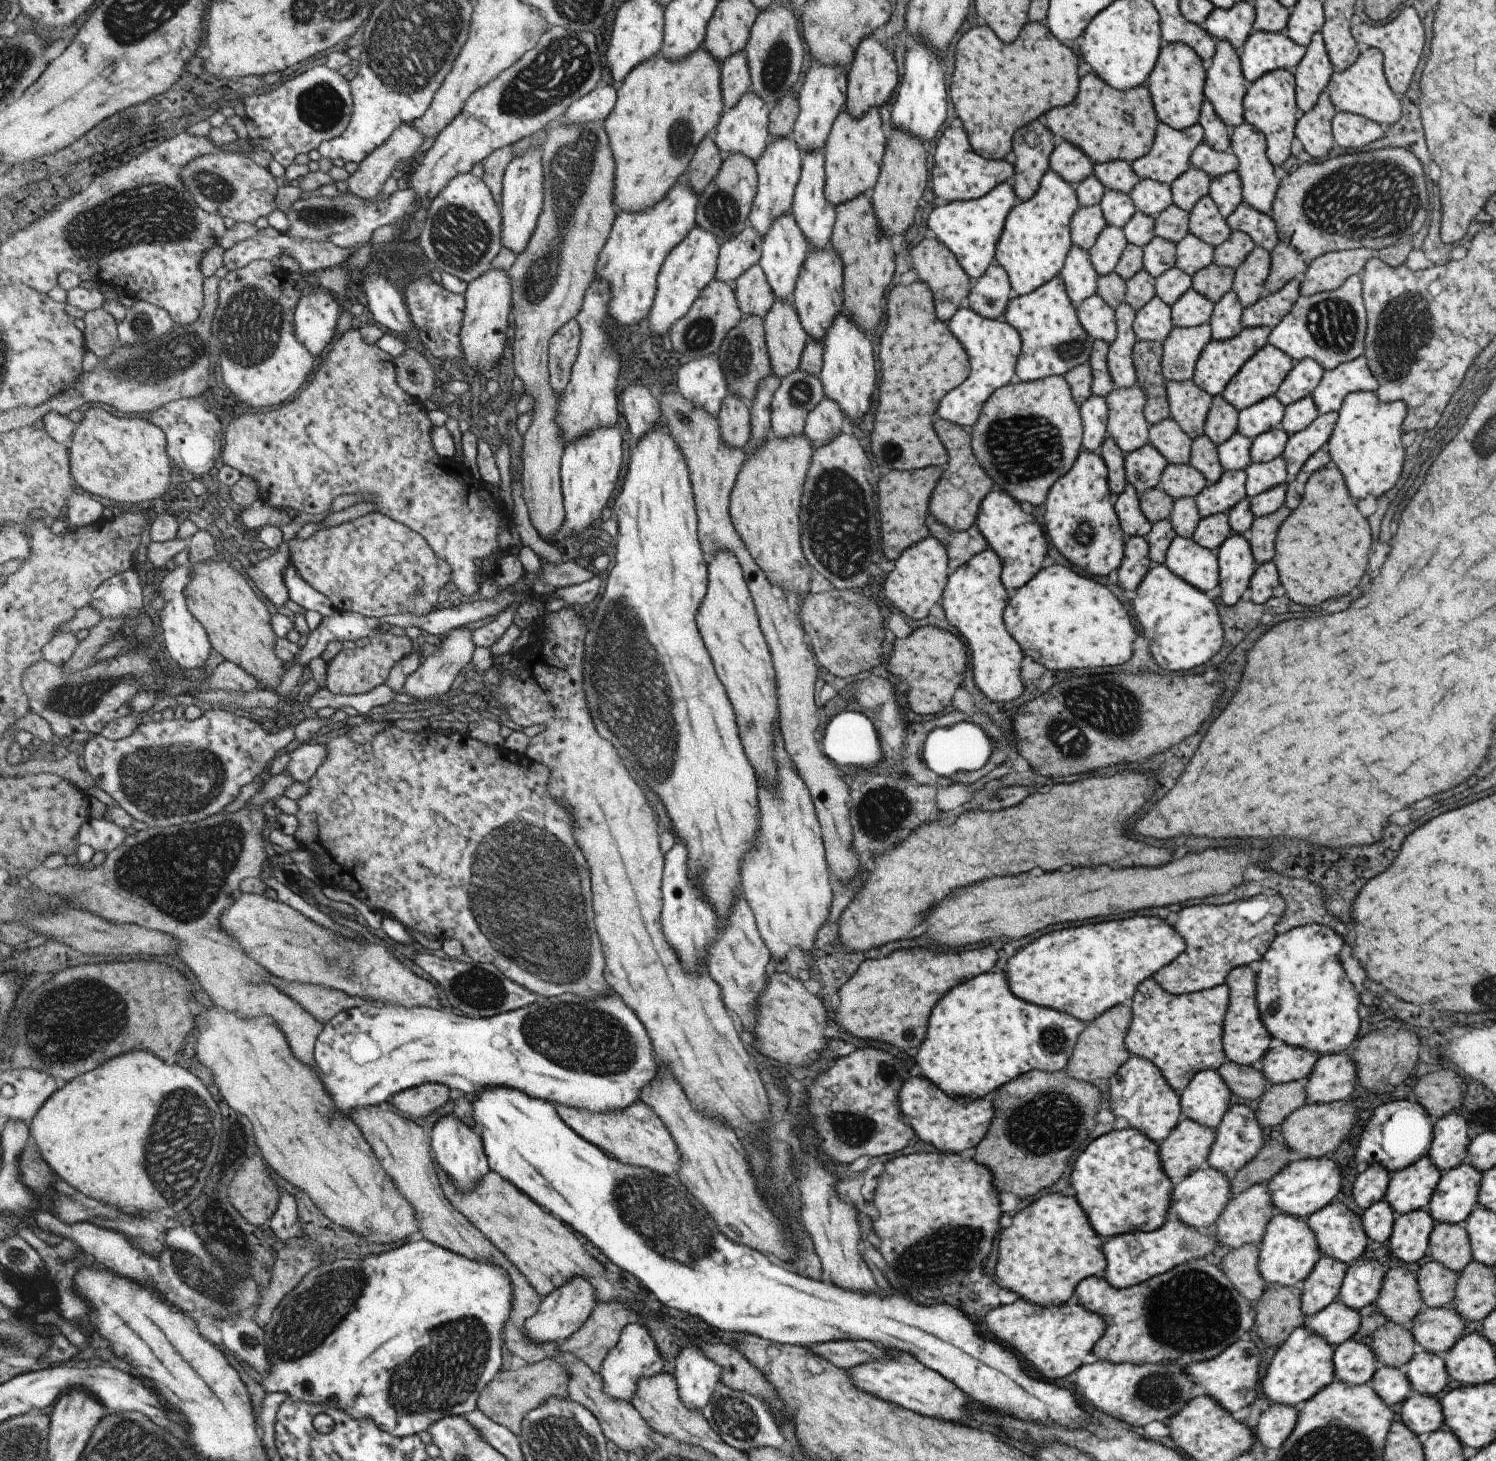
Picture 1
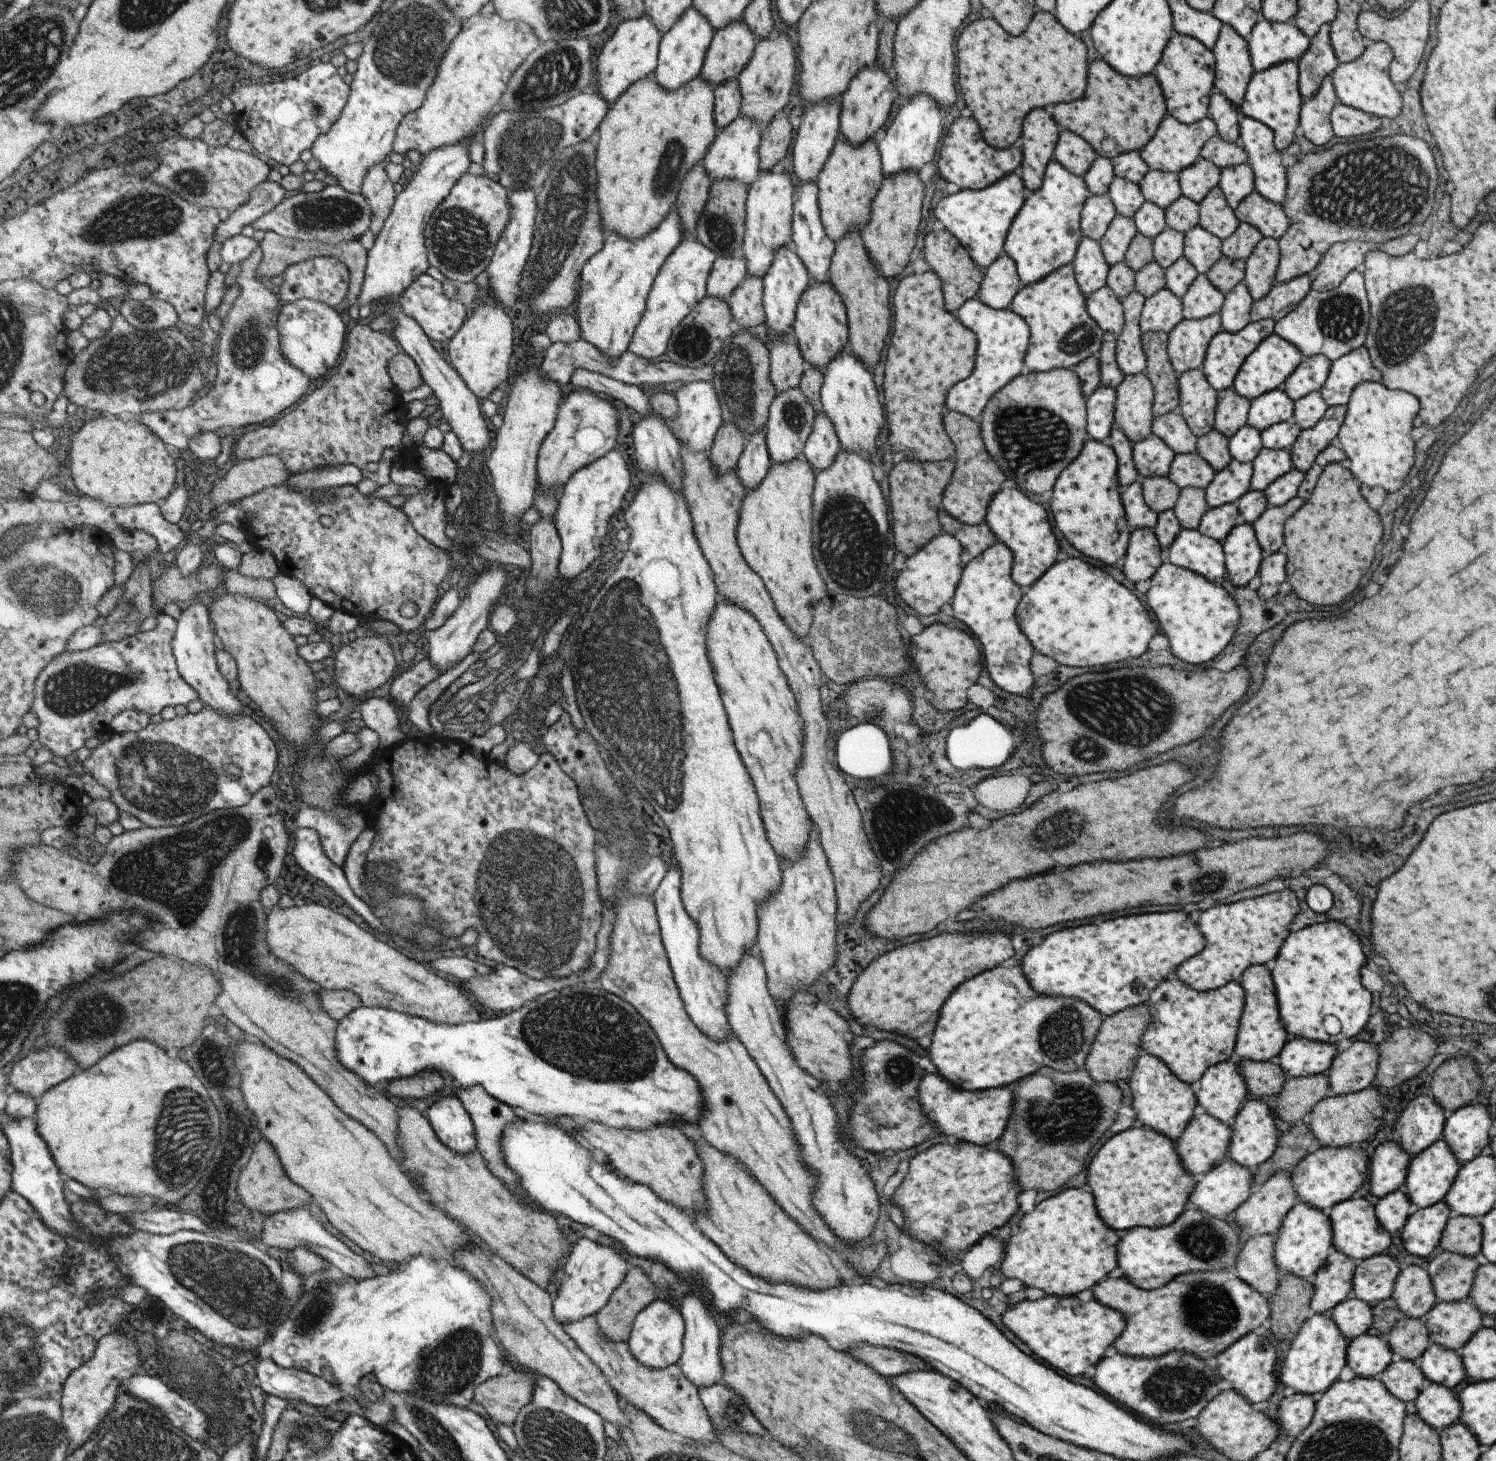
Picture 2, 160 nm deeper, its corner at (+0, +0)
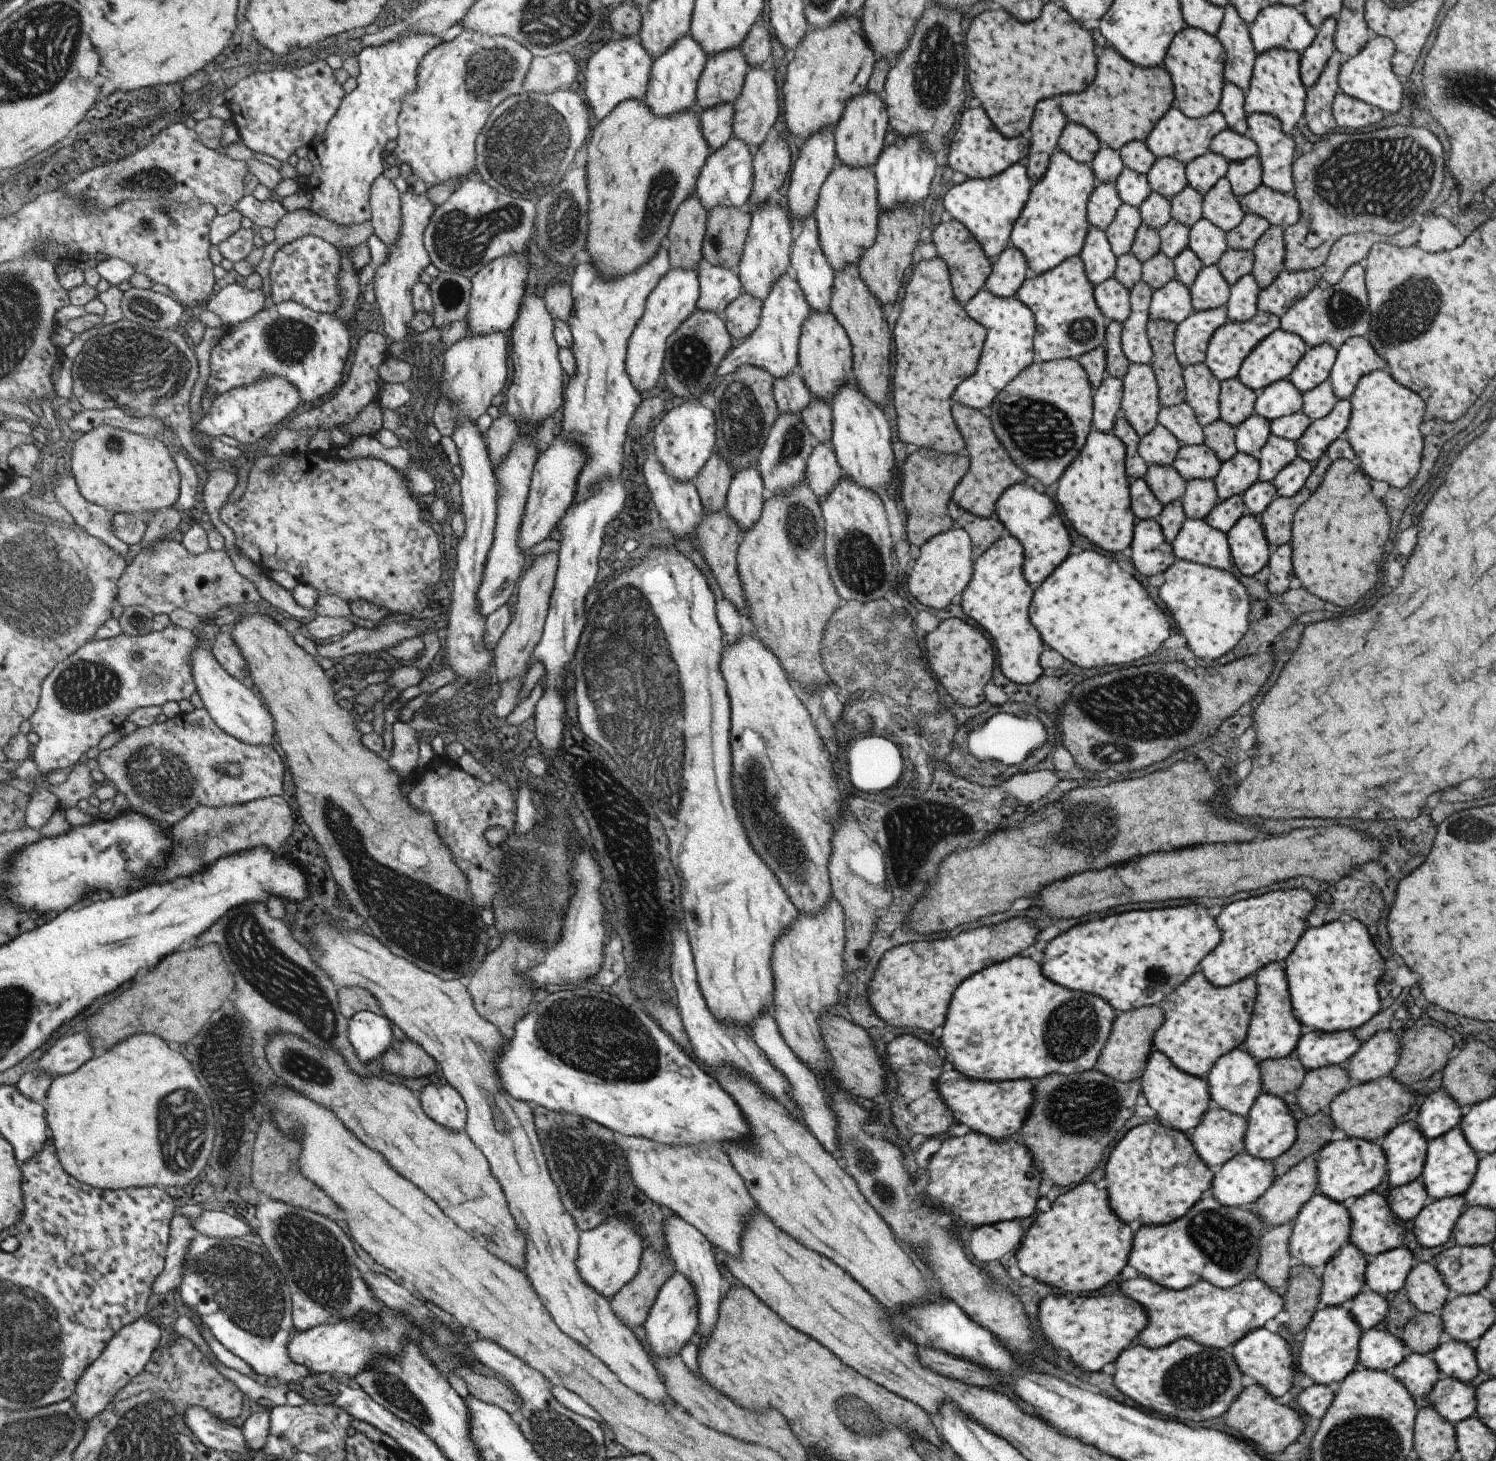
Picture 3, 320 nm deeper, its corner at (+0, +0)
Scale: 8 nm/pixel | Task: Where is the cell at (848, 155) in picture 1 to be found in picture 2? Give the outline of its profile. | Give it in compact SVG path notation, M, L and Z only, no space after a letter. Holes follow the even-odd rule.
M839 137L816 178L820 221L826 235L834 242L849 231L861 232L870 219L871 203L883 179L879 153L874 139L852 147Z

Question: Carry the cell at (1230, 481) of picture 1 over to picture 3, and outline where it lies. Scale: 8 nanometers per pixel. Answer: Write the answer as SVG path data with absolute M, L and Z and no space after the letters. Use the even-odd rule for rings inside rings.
M1237 451L1230 459L1223 461L1213 478L1219 501L1230 496L1243 494L1258 480L1258 459Z

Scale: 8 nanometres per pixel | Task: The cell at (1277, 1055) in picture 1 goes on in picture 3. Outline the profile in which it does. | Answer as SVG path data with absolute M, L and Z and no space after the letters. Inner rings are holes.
M1306 1030L1302 1032L1294 1050L1301 1064L1309 1070L1346 1064L1360 1044L1348 1030L1330 1033Z

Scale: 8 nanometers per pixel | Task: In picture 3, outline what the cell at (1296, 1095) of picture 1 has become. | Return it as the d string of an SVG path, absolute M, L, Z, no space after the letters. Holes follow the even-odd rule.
M1327 1065L1309 1069L1295 1093L1296 1103L1306 1116L1327 1109L1341 1091L1350 1086L1344 1065Z

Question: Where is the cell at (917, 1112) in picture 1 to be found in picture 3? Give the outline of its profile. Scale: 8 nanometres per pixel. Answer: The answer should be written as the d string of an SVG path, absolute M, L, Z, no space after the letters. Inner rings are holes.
M954 1068L942 1072L936 1080L940 1099L951 1111L955 1123L966 1124L971 1131L992 1139L1015 1137L1023 1126L1031 1103L1034 1102L1035 1081L1015 1079L1008 1081L982 1081L967 1078Z

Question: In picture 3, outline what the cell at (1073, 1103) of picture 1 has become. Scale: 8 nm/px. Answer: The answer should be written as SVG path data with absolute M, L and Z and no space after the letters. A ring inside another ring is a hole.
M1095 1068L1070 1075L1053 1073L1035 1080L1034 1102L1020 1128L1021 1136L1018 1140L1030 1150L1040 1178L1053 1180L1057 1186L1069 1186L1091 1174L1101 1160L1103 1150L1115 1140L1125 1120L1134 1114L1133 1107L1140 1091L1139 1080L1122 1083Z

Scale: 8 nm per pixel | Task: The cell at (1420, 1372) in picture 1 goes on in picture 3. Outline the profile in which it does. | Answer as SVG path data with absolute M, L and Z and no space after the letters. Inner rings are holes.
M1451 1339L1448 1342L1441 1342L1431 1352L1431 1356L1441 1377L1451 1377L1469 1383L1480 1371L1472 1345L1461 1341Z

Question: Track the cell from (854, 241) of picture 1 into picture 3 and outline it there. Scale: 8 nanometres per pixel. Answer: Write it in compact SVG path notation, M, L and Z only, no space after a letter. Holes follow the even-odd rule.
M846 265L842 271L834 272L829 311L849 339L853 381L859 392L882 410L889 394L891 328L883 318L880 307L881 304L859 278L857 265Z

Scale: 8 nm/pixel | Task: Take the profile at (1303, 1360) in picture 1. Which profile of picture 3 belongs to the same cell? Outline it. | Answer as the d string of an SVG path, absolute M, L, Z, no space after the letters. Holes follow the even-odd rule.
M1342 1305L1320 1306L1302 1333L1301 1351L1295 1357L1295 1368L1312 1378L1315 1383L1336 1385L1357 1365L1358 1340L1362 1330L1346 1307Z

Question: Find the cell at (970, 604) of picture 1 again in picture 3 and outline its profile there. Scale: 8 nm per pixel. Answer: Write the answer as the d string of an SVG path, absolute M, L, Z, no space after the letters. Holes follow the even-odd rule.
M1014 536L999 537L981 556L974 558L971 580L961 593L960 607L968 617L971 617L971 620L974 620L991 636L991 640L995 644L995 658L999 661L999 668L1003 676L1017 684L1031 684L1041 674L1042 668L1039 664L1039 655L1045 644L1043 644L1040 634L1031 624L1028 615L1033 591L1022 573L1023 559L1022 544Z

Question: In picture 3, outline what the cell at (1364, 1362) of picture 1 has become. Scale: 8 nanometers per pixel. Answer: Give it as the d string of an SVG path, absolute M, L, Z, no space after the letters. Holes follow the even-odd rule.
M1378 1327L1366 1330L1358 1340L1358 1362L1366 1369L1385 1371L1397 1366L1408 1354L1404 1342Z

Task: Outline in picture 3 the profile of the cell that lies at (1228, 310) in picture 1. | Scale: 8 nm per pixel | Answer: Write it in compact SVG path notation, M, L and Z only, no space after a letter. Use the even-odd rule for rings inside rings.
M1251 273L1243 275L1231 286L1226 300L1227 321L1246 321L1255 316L1260 288Z

